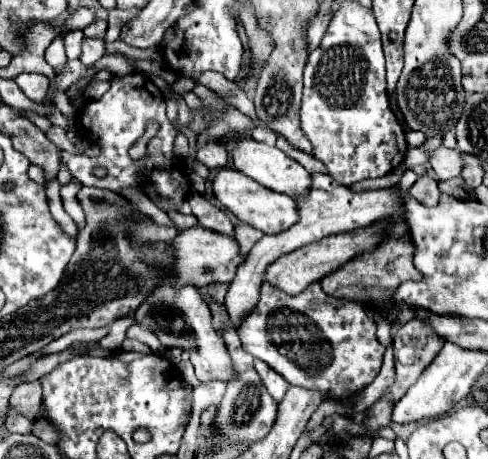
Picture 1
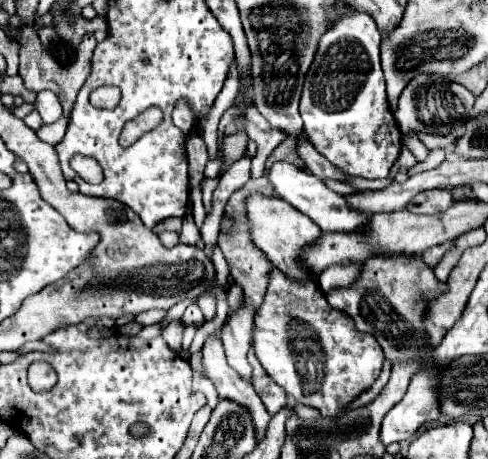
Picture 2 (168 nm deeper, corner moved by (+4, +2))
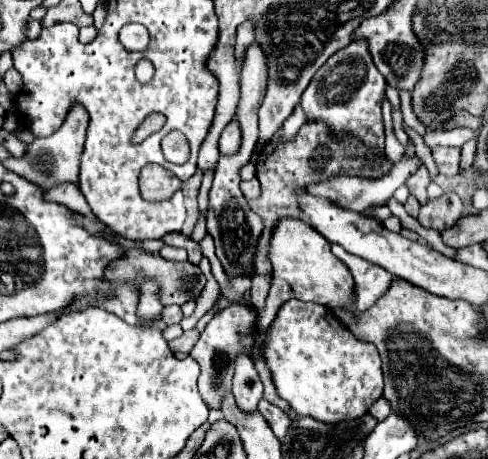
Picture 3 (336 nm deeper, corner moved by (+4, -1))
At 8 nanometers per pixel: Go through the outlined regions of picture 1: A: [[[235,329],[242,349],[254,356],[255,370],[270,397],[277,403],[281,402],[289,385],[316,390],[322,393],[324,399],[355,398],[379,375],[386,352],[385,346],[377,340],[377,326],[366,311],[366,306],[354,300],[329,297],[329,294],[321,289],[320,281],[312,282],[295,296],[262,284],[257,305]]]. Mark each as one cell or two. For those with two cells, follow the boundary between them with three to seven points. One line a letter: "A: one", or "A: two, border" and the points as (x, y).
A: two, border (254, 359), (258, 358), (270, 365), (289, 384)

